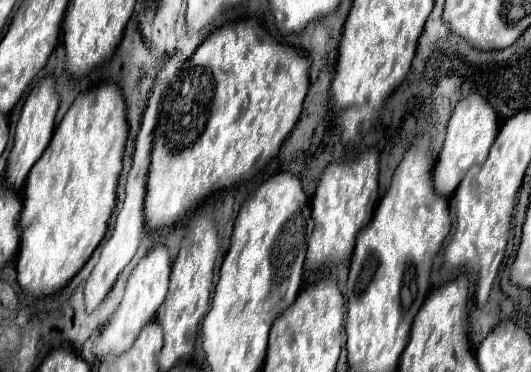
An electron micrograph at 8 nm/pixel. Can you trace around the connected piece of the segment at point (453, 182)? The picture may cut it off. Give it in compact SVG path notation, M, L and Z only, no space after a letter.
M473 93L463 97L453 109L453 115L447 125L445 143L439 153L439 161L435 165L435 191L441 191L441 195L451 197L455 187L461 183L461 179L469 171L469 167L485 163L489 155L489 147L495 141L497 131L499 131L499 123L497 123L495 109L481 95Z

